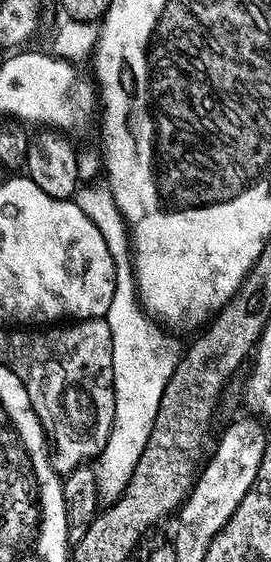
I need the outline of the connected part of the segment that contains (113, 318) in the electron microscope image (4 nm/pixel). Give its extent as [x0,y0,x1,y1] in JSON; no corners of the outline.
[73,181,181,500]

